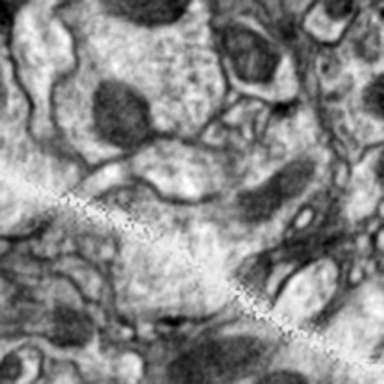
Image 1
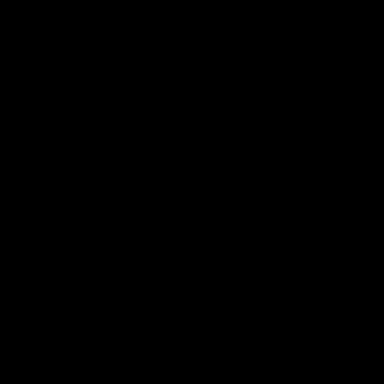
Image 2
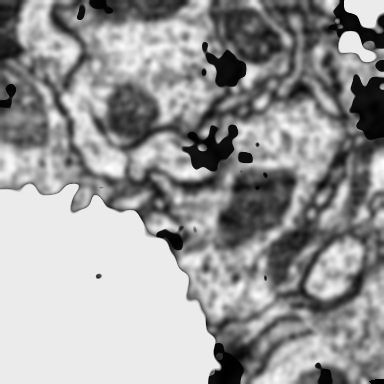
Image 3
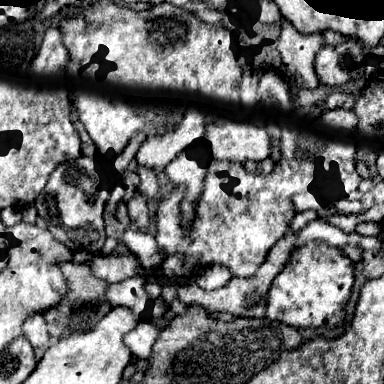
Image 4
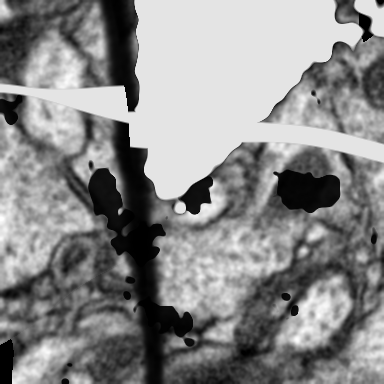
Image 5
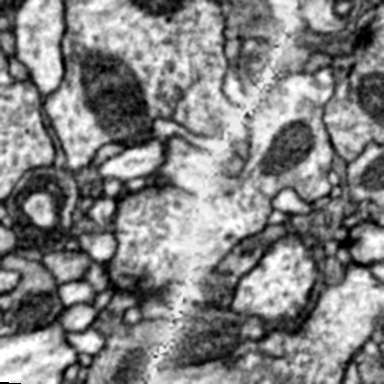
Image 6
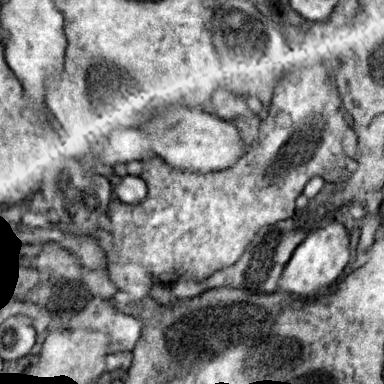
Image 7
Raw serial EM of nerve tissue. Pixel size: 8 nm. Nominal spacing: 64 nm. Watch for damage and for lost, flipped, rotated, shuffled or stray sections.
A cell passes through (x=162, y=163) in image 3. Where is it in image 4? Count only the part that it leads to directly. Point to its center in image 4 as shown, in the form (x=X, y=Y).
(x=229, y=140)

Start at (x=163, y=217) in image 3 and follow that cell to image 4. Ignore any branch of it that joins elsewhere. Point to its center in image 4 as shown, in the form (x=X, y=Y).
(x=138, y=209)

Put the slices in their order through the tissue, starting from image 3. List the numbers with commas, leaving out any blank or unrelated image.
3, 1, 7, 5, 6, 4

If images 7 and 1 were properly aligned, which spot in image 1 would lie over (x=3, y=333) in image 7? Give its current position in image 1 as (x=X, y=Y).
(x=8, y=365)

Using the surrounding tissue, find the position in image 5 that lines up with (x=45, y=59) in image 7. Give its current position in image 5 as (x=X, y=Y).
(x=64, y=123)

